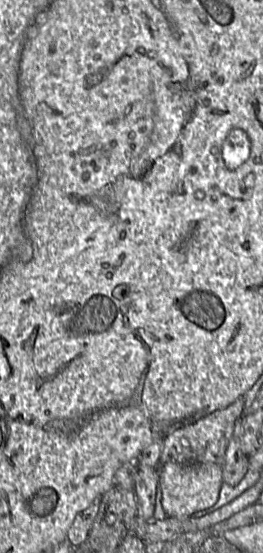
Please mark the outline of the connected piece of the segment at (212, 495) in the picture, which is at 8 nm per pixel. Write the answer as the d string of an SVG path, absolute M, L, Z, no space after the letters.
M214 463L160 464L160 486L162 489L162 507L167 517L190 517L215 505L219 498L222 479L222 467Z

